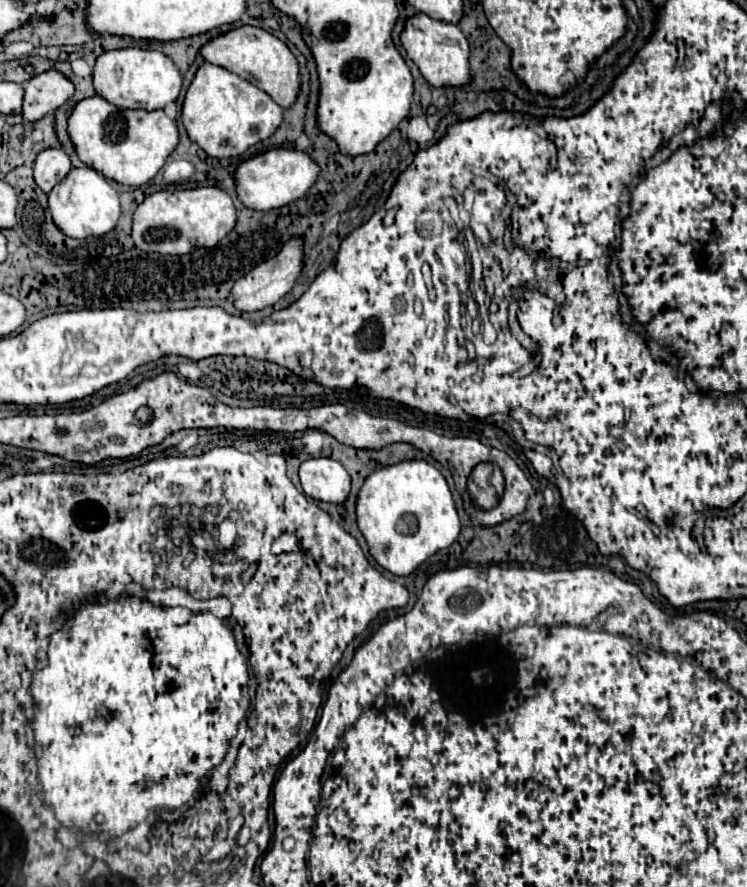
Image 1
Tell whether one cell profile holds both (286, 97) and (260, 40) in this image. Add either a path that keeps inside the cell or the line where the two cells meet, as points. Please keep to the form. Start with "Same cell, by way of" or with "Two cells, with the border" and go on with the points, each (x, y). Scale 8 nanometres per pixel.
Same cell, by way of (278, 69)

